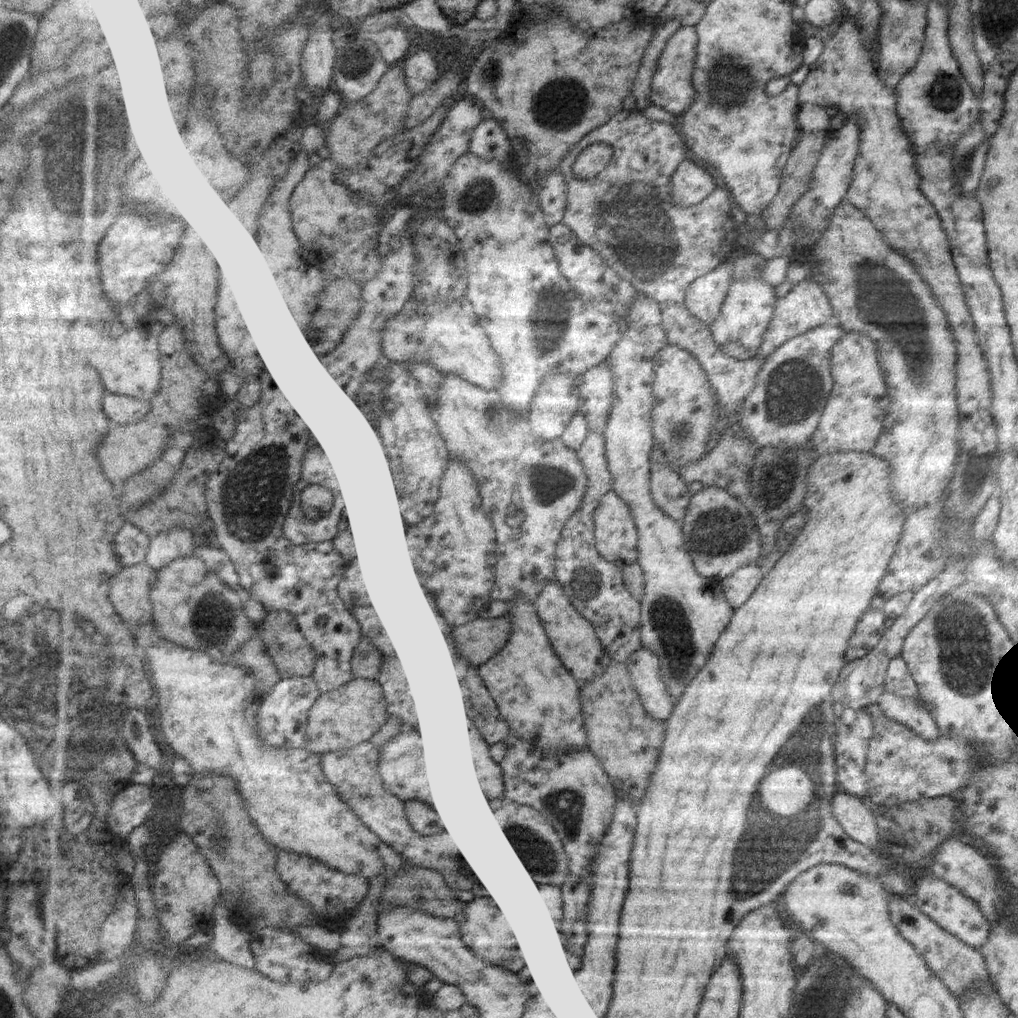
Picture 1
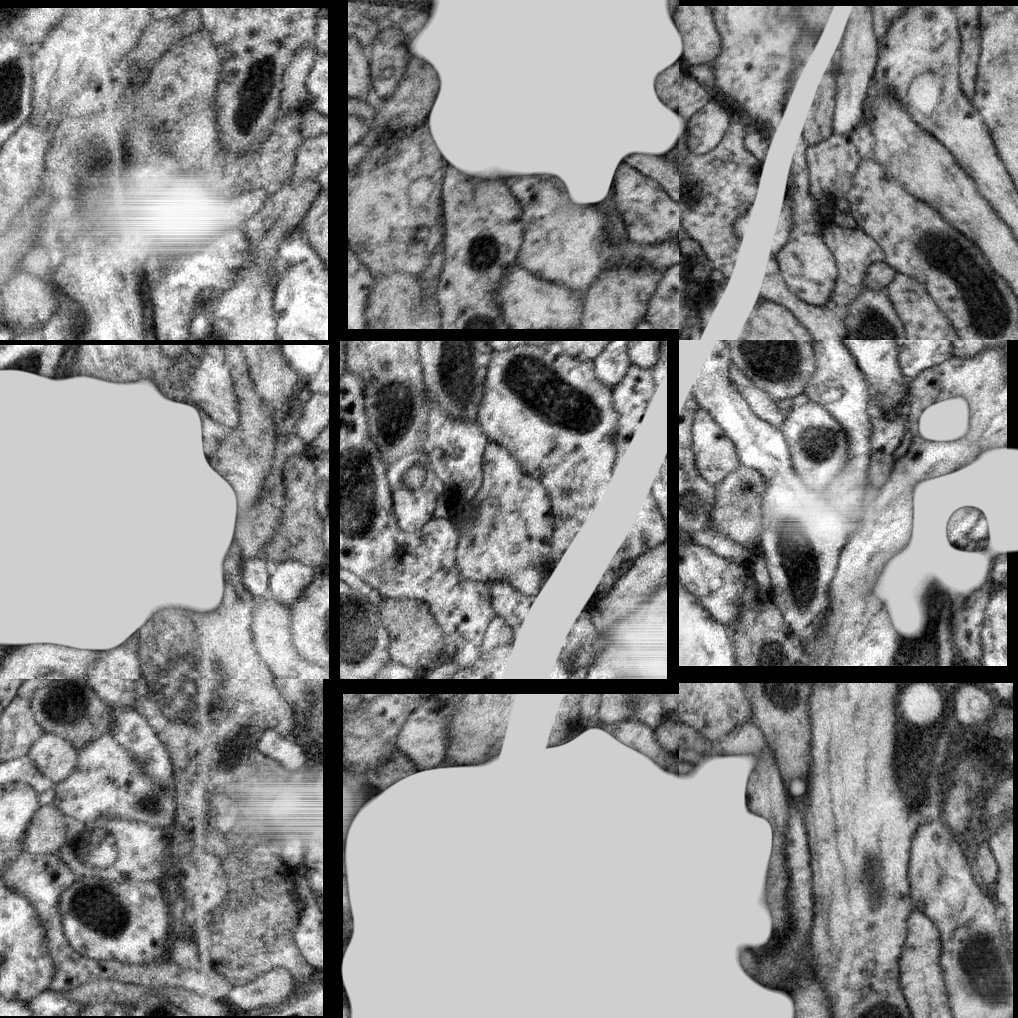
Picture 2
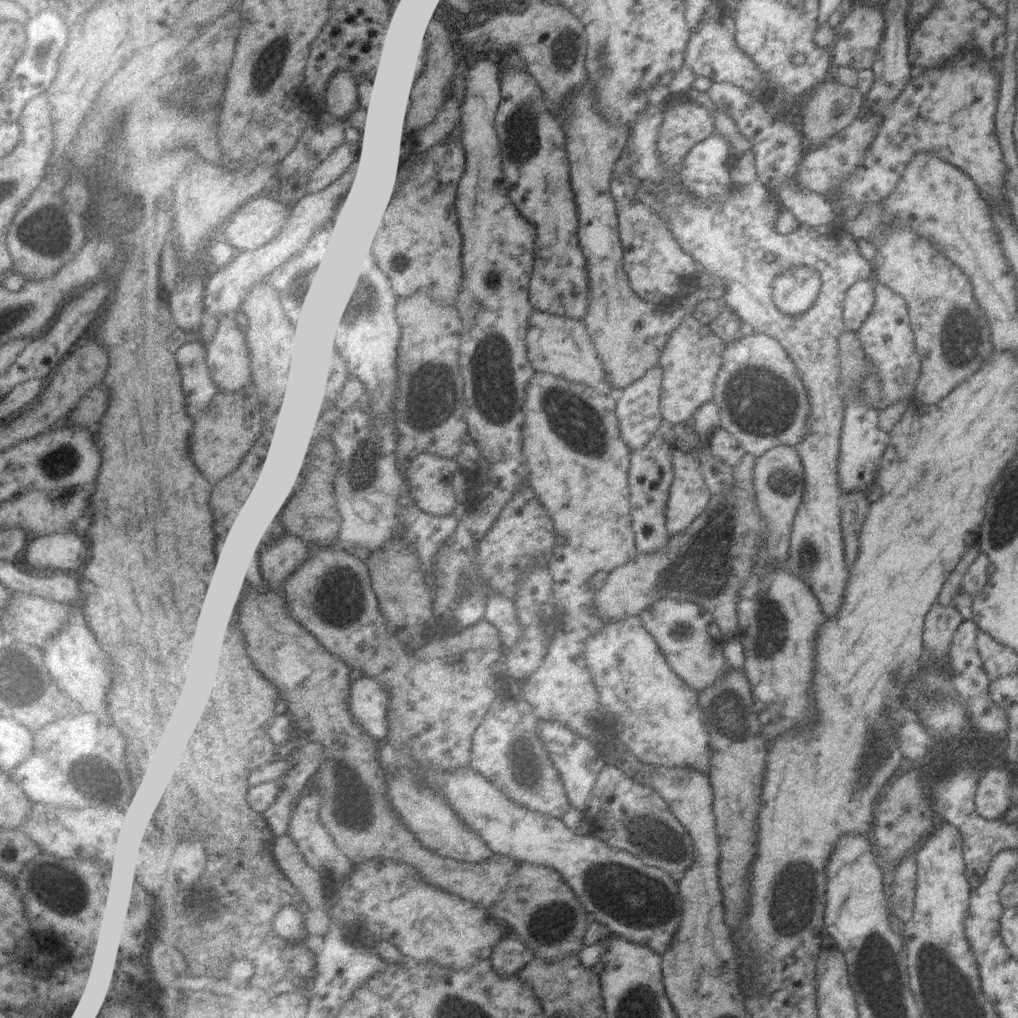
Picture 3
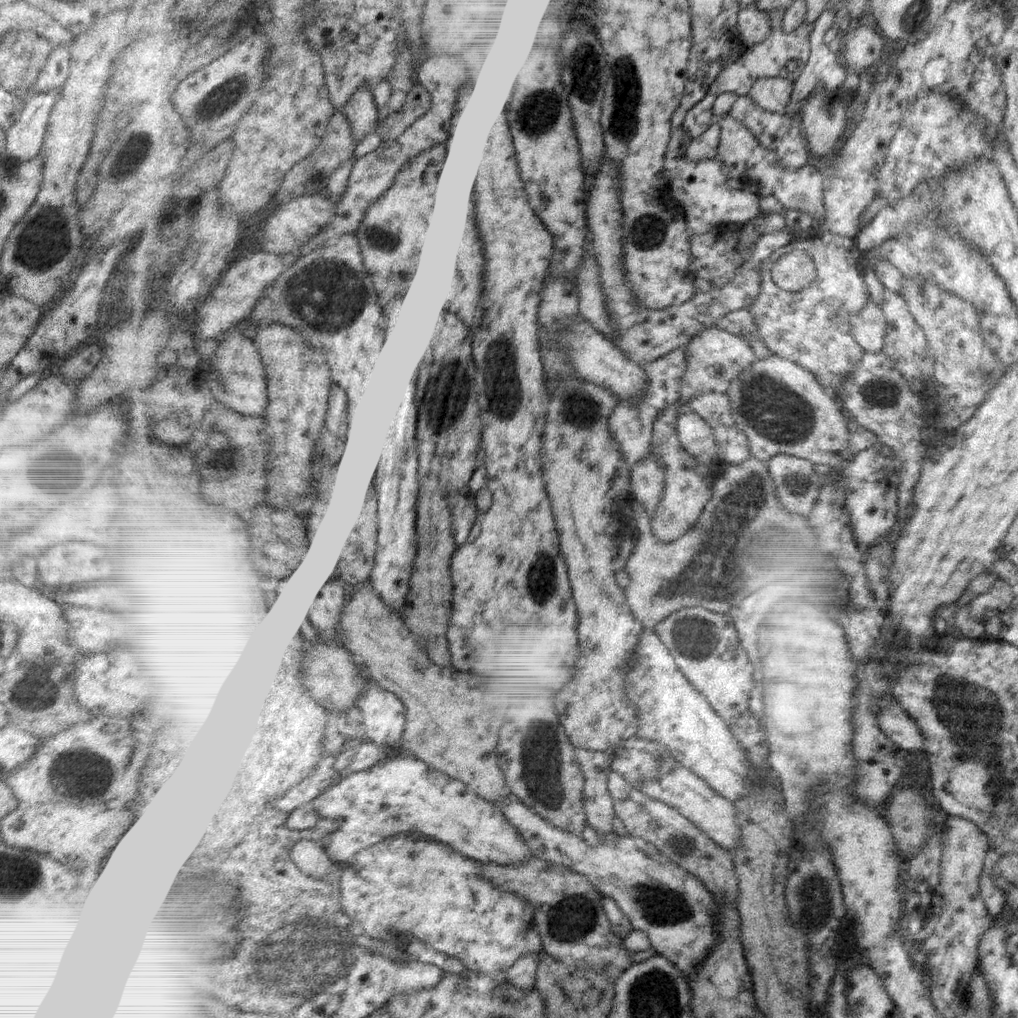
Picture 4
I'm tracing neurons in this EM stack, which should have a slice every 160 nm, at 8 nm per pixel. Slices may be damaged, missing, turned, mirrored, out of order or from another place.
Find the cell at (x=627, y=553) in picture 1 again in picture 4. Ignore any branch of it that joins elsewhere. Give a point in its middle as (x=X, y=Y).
(x=690, y=483)

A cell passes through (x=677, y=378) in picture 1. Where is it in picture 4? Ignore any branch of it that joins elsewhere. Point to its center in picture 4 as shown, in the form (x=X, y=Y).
(x=786, y=409)

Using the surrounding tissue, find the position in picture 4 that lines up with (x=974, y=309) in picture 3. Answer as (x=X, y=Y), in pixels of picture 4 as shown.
(x=991, y=339)

